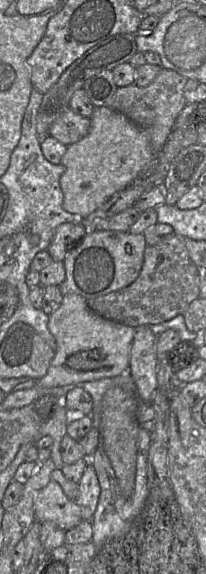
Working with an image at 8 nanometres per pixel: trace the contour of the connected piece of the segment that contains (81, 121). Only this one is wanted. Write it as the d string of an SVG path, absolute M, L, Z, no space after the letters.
M67 107L50 125L48 135L67 146L85 137L89 129L90 119Z

